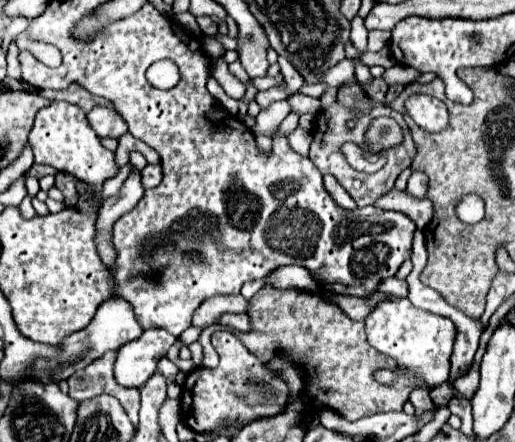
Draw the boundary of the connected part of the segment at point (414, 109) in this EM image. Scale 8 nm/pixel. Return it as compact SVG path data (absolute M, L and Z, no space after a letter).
M412 94L406 100L406 110L412 116L412 120L428 130L428 132L440 132L448 124L448 110L442 100L436 100L426 94Z

